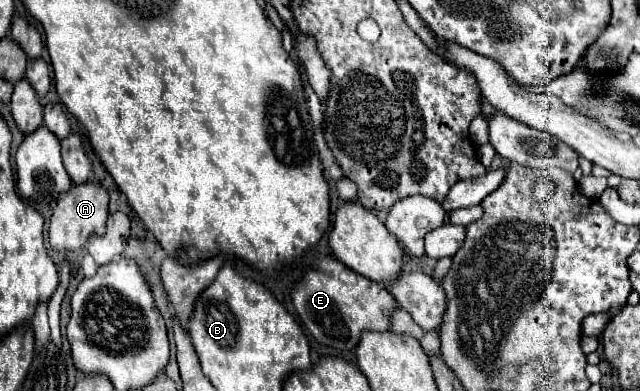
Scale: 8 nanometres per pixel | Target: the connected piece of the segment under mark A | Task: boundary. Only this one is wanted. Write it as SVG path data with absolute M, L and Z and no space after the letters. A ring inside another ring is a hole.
M85 181L85 183L79 183L79 185L71 185L71 189L67 193L61 193L57 197L57 203L53 207L53 215L51 215L51 223L49 223L51 245L55 249L71 251L71 249L83 247L93 233L103 235L107 213L109 213L107 203L109 203L109 195L99 183Z

